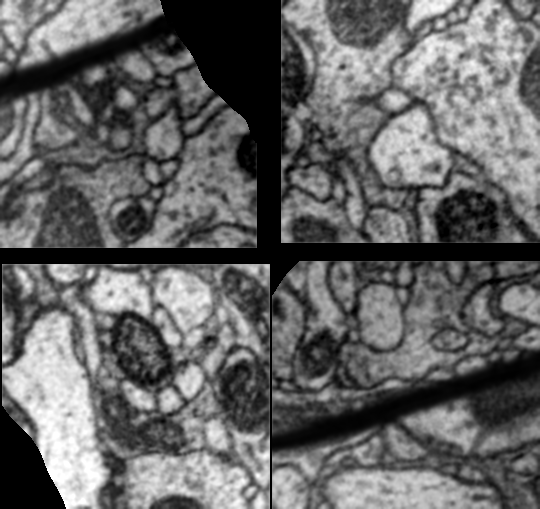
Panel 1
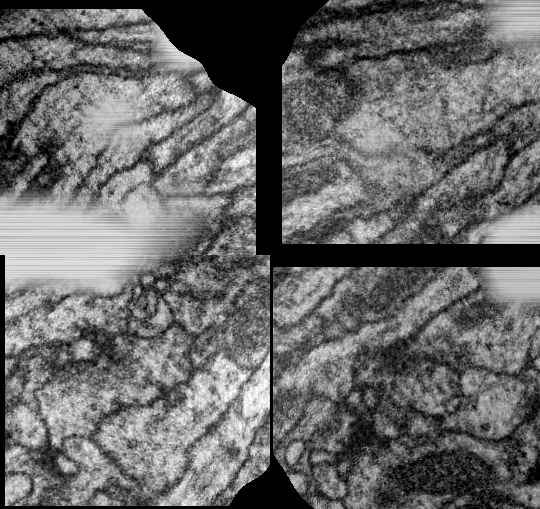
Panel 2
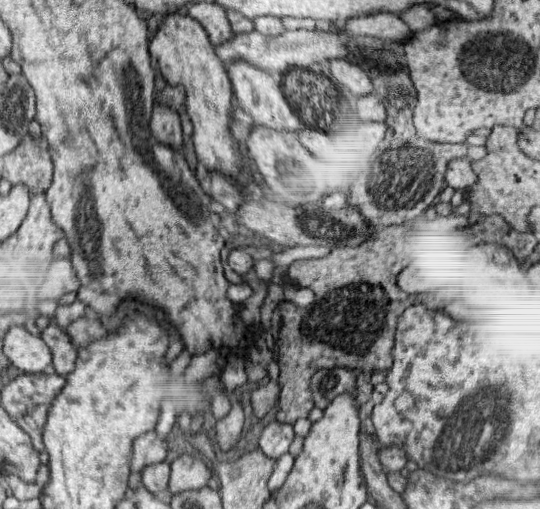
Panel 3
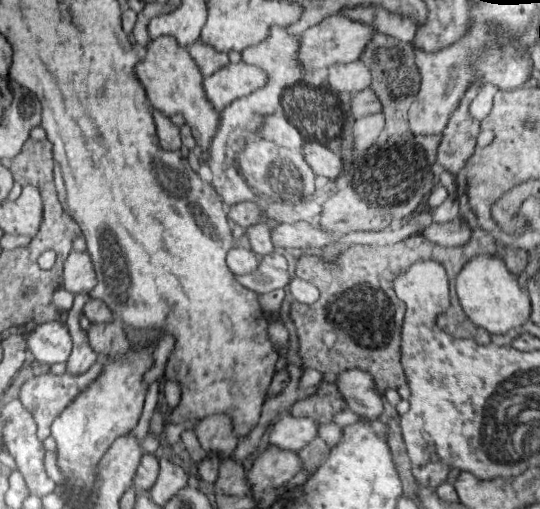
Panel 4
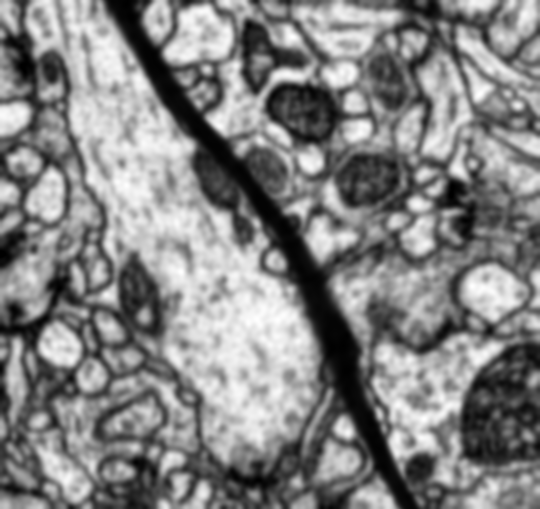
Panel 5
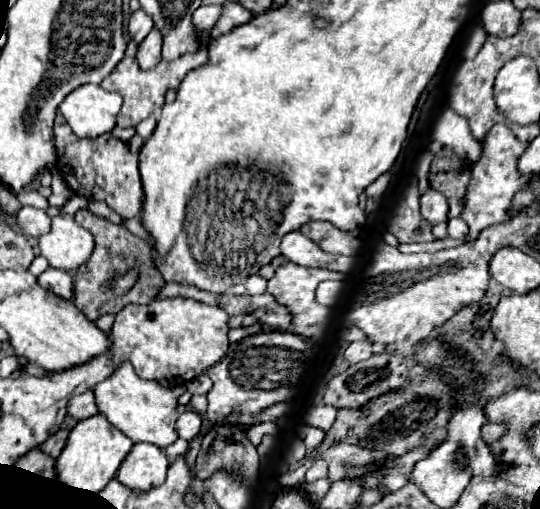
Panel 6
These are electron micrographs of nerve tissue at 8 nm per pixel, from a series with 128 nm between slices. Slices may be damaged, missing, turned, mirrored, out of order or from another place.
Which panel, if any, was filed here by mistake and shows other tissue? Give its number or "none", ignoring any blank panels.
2

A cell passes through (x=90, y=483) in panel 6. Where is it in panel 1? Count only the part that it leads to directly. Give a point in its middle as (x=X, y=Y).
(x=392, y=498)

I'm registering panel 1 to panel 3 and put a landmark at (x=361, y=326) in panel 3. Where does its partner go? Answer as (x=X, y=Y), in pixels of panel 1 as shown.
(x=384, y=18)

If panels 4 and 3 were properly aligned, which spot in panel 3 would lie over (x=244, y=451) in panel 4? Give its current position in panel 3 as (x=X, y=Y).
(x=247, y=448)

